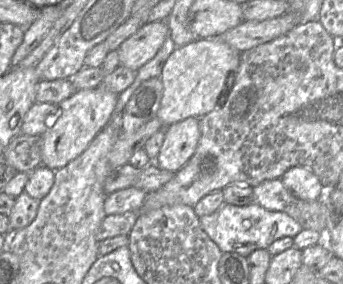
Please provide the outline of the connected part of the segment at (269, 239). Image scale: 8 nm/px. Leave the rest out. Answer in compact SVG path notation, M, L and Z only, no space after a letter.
M224 203L214 213L200 217L200 226L222 252L235 252L248 257L257 249L267 249L274 241L289 236L294 238L303 227L291 216L281 211L271 211L260 204L246 205Z

